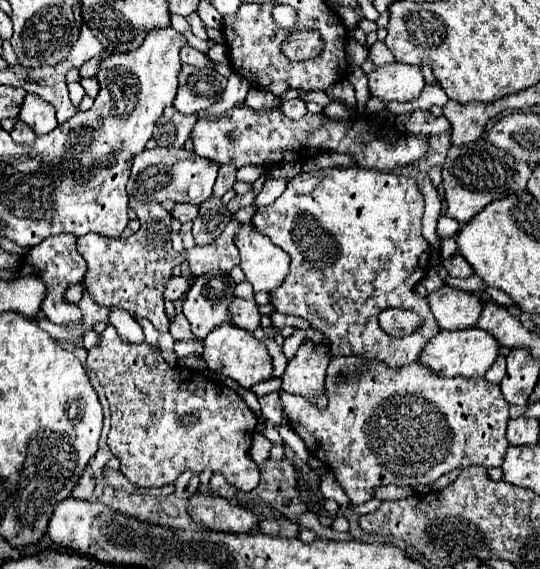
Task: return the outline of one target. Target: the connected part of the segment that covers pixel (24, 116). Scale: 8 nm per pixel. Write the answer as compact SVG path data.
M26 94L18 118L22 122L26 122L38 136L42 136L58 126L54 112L56 110L52 110L52 106L48 106L48 102L36 98L34 94Z

